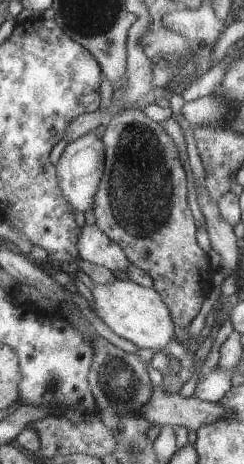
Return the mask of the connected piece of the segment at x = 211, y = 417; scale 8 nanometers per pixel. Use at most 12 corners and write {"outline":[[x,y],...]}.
{"outline":[[147,372],[153,395],[141,406],[152,425],[197,431],[227,416],[221,404],[169,394]]}

